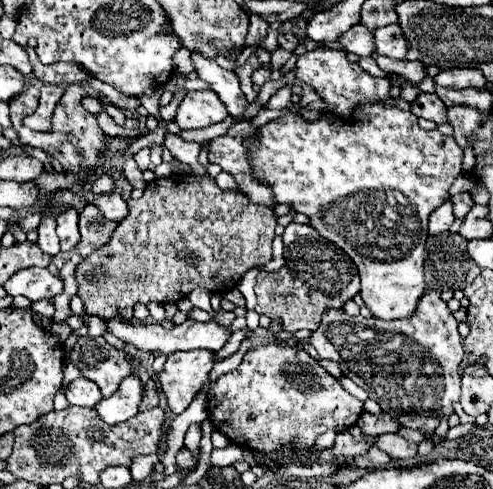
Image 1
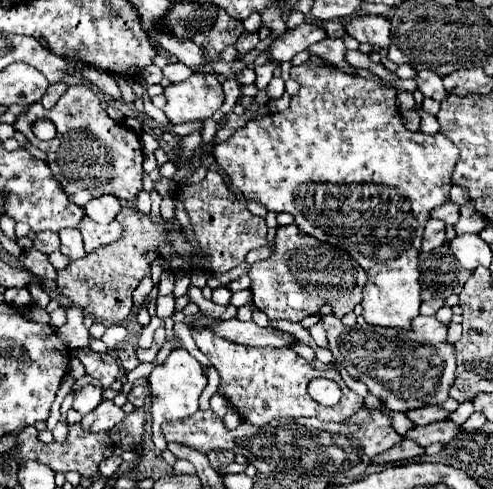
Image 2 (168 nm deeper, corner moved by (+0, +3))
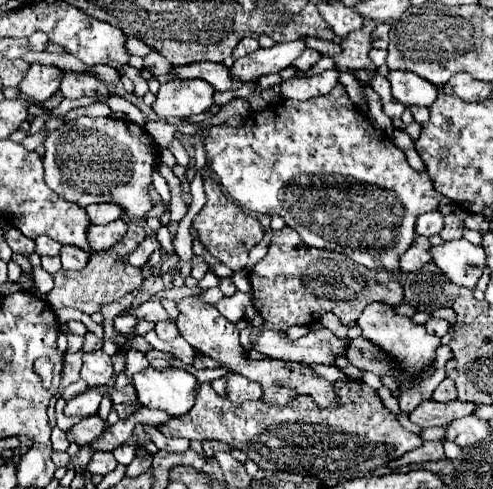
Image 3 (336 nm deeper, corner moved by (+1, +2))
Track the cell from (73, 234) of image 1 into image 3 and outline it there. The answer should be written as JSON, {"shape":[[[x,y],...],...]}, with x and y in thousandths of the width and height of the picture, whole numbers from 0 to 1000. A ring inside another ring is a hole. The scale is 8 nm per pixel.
{"shape":[[[130,503],[122,511],[122,528],[126,528],[126,548],[130,552],[166,552],[178,536],[178,515],[158,507],[158,503]]]}

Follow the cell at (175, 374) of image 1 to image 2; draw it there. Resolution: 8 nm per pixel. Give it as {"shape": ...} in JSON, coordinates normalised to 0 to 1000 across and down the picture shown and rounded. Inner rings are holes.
{"shape":[[[355,714],[335,734],[335,742],[310,751],[298,779],[302,779],[302,796],[306,796],[308,902],[318,918],[339,918],[339,902],[327,890],[327,869],[335,861],[383,853],[404,836],[404,812],[420,787],[420,771],[412,767],[404,738],[396,730],[387,730],[379,722],[379,714]]]}

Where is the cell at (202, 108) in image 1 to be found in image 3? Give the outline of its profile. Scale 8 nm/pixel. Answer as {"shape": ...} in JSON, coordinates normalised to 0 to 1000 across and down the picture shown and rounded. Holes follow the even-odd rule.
{"shape":[[[353,164],[325,176],[312,229],[325,245],[345,237],[385,241],[434,217],[434,180],[418,164]]]}

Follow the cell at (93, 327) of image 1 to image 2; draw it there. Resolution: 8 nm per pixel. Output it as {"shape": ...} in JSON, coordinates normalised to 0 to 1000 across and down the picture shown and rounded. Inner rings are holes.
{"shape":[[[221,665],[213,685],[209,685],[209,697],[213,697],[213,706],[221,714],[241,714],[241,706],[254,701],[262,685],[266,685],[266,677],[258,669],[249,669],[249,665]]]}

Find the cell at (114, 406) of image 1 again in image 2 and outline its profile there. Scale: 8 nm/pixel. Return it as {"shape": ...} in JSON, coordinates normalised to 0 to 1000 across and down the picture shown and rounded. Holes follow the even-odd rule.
{"shape":[[[205,820],[201,832],[193,832],[185,845],[176,845],[164,861],[168,881],[181,885],[205,885],[229,877],[237,865],[245,865],[254,853],[249,836],[237,832],[229,820]]]}

